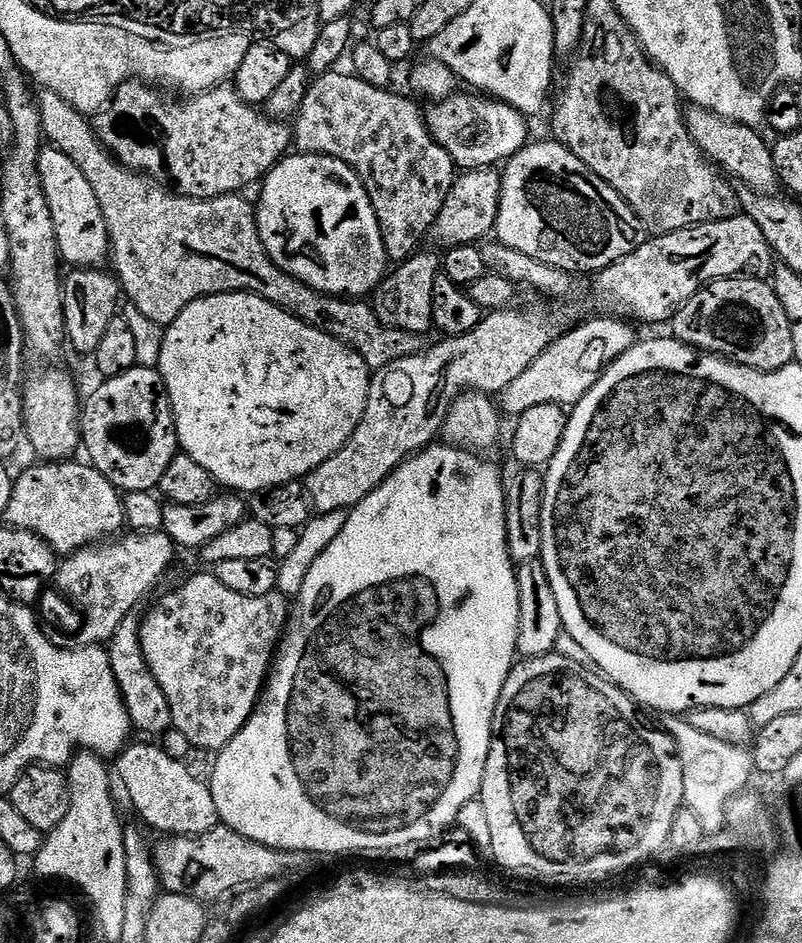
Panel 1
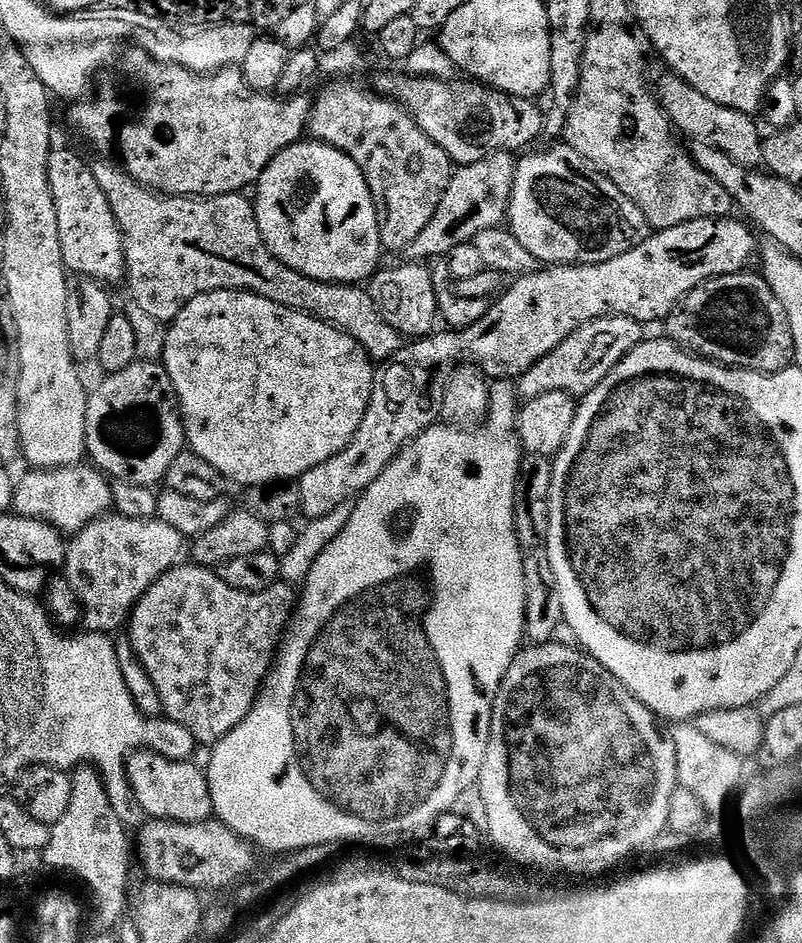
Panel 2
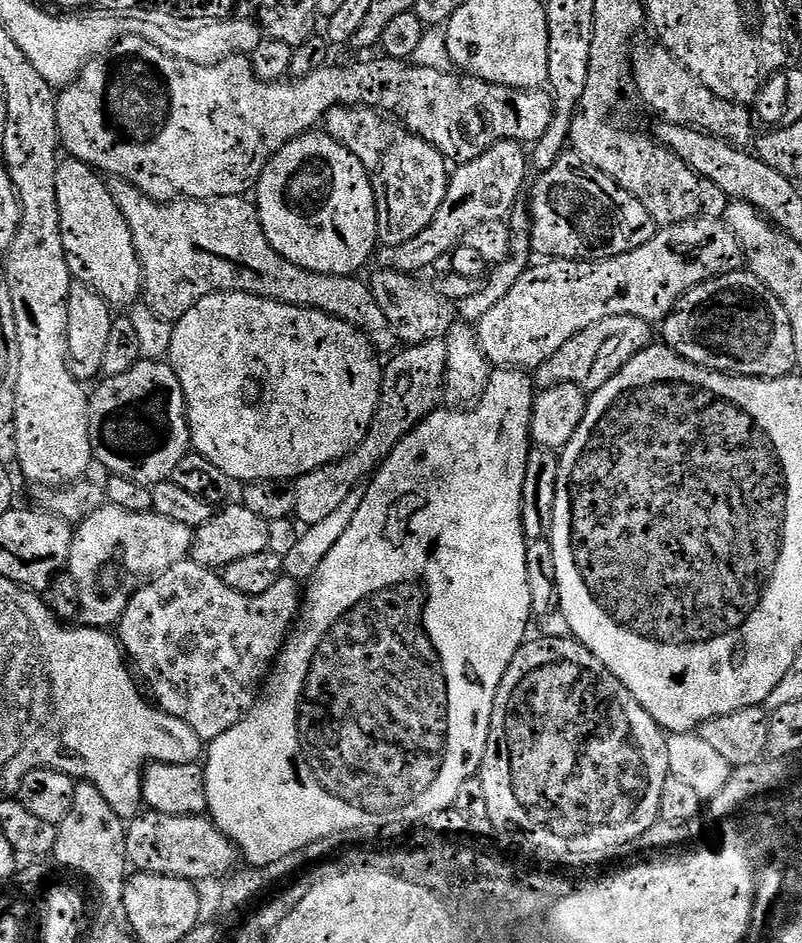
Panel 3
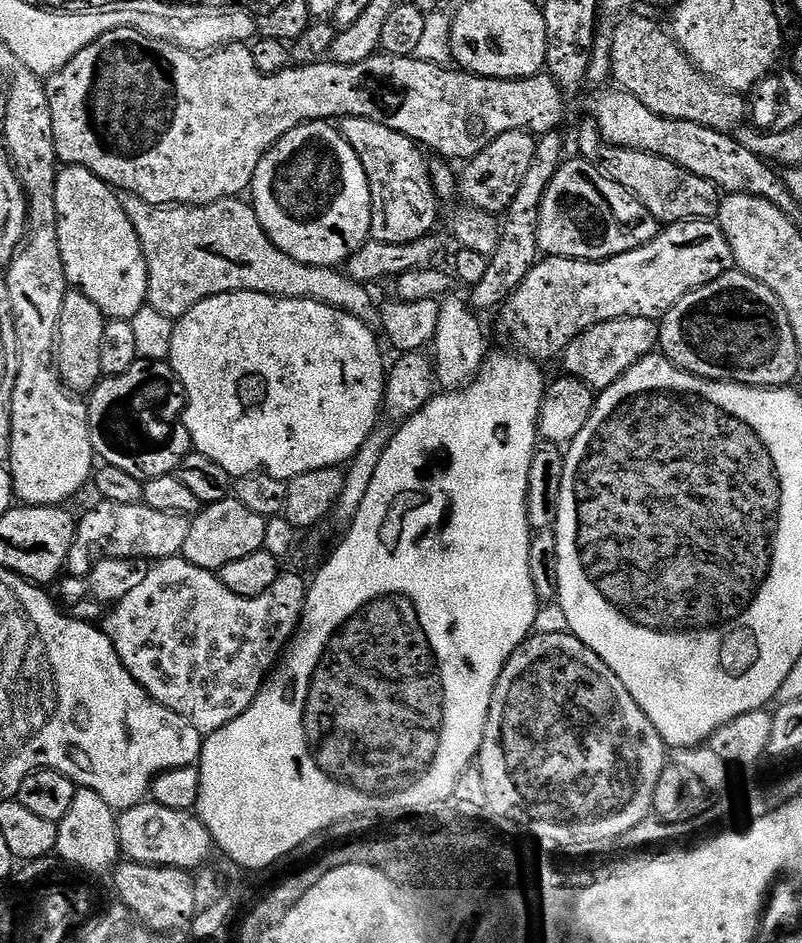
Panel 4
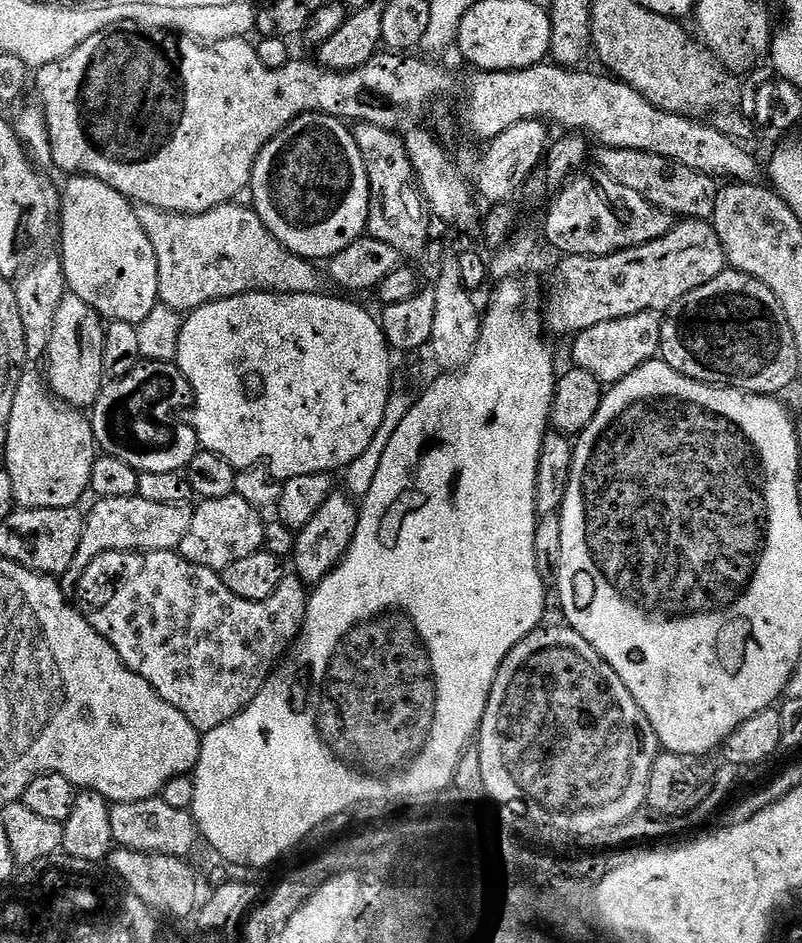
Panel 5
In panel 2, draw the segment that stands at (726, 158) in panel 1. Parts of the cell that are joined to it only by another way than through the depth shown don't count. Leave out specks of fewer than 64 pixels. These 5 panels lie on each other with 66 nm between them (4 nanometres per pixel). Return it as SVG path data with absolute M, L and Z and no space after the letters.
M665 74L658 84L658 99L661 108L669 120L673 129L685 132L689 141L705 144L714 150L722 150L734 162L738 162L743 168L759 169L764 162L764 146L762 135L756 129L756 124L748 112L730 110L726 106L718 106L716 102L710 102L706 96L698 94L698 90L692 89L686 81L679 76Z

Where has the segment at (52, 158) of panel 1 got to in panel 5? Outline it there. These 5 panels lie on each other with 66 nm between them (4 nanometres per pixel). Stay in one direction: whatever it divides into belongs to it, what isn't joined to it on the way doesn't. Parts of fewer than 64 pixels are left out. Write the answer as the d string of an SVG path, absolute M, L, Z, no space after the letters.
M72 174L65 180L68 181L64 184L64 192L62 188L58 196L58 232L60 228L60 249L58 249L58 255L64 267L64 282L67 291L73 296L82 298L82 302L86 302L86 306L90 306L105 321L117 320L127 324L141 324L146 316L158 305L160 295L158 294L158 260L154 258L154 248L150 246L150 238L146 238L146 230L142 230L142 226L138 222L136 208L131 200L126 199L122 194L118 194L118 190L106 186L106 182L102 182L93 176Z

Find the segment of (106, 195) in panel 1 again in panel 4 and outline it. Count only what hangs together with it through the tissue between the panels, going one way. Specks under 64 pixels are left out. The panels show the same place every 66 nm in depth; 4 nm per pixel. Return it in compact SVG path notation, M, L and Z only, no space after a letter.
M125 192L120 196L120 201L122 210L126 210L142 242L144 257L148 263L147 307L168 316L173 321L179 320L194 306L198 306L198 302L211 296L227 292L261 292L267 296L279 296L282 300L322 301L326 306L334 310L342 310L369 326L381 323L378 304L376 306L372 301L372 296L368 293L371 291L365 285L351 280L339 267L310 266L290 258L290 254L283 252L272 242L255 208L251 203L244 201L243 204L243 199L219 200L213 204L199 206L161 206L147 204L142 198Z

